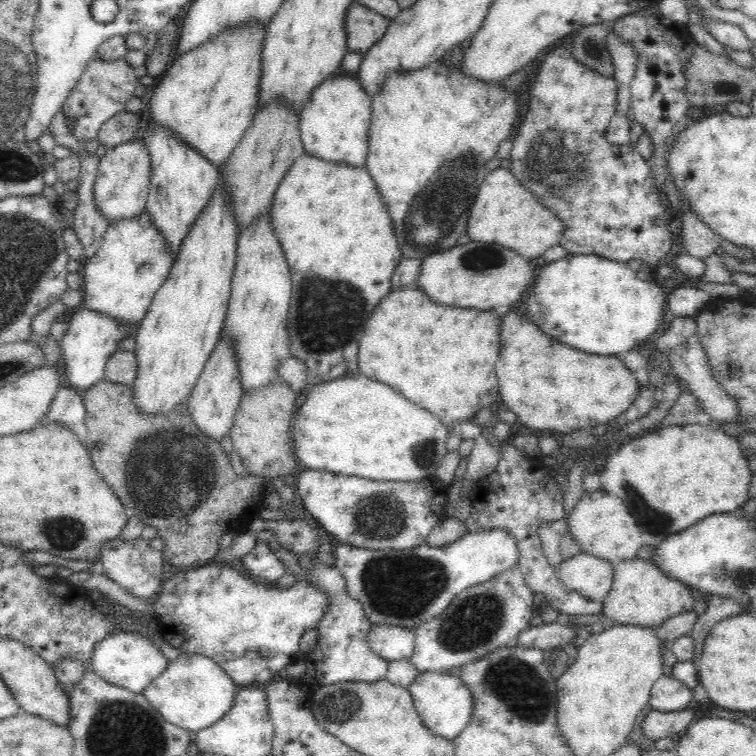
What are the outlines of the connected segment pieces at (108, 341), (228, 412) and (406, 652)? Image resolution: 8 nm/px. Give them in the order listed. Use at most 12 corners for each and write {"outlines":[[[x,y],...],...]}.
{"outlines":[[[80,309],[60,340],[63,384],[84,391],[128,339],[126,325]],[[234,347],[212,349],[184,406],[220,443],[242,395]],[[372,625],[369,649],[386,662],[408,660],[415,630]]]}

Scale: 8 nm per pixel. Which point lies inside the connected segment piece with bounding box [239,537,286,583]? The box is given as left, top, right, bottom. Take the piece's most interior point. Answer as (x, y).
(262, 563)

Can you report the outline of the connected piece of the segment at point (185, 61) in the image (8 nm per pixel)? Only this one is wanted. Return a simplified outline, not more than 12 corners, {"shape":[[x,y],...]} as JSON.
{"shape":[[262,23],[224,29],[152,86],[148,126],[217,169],[256,113]]}

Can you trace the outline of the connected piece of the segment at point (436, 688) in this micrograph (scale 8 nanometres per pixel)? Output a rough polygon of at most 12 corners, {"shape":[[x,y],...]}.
{"shape":[[457,671],[407,687],[432,735],[453,741],[474,702]]}

